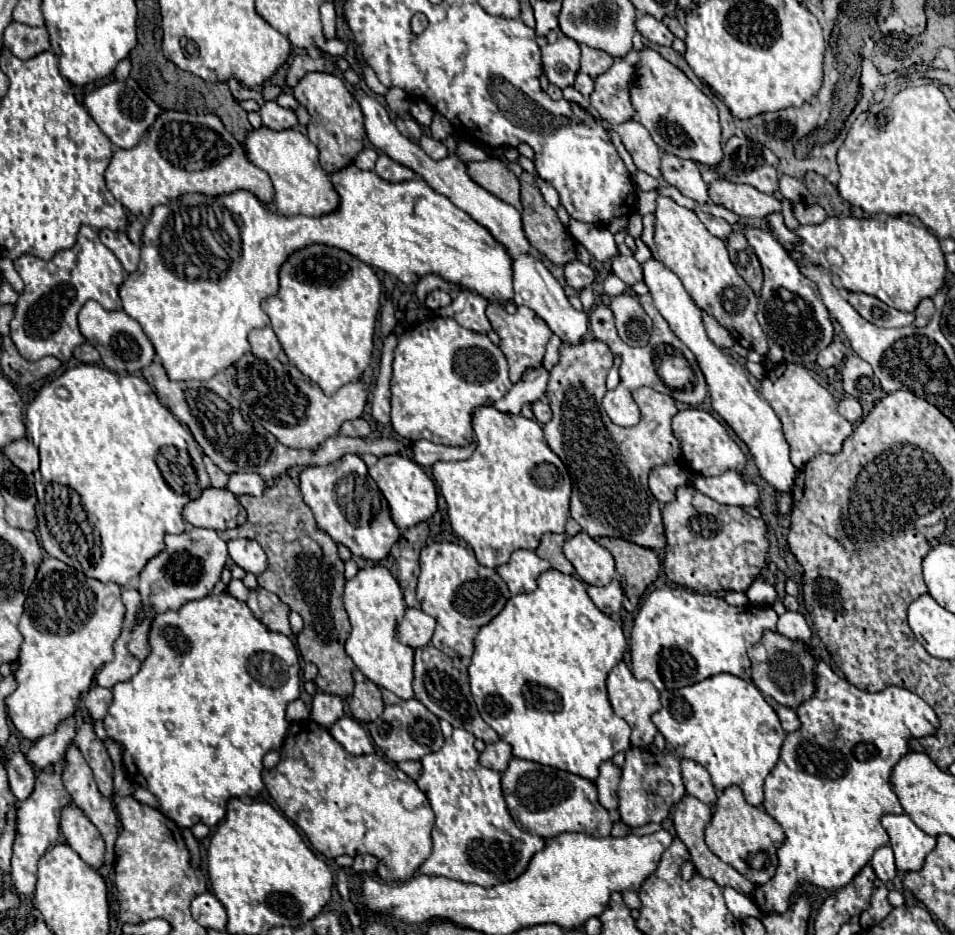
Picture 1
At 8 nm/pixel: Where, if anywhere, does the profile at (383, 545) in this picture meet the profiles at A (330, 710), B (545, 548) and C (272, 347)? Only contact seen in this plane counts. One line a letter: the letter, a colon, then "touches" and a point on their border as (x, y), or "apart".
A: apart
B: apart
C: apart

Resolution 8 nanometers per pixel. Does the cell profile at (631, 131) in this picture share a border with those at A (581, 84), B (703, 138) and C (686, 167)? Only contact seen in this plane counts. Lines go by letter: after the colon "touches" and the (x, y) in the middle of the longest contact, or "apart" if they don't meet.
A: apart
B: touches (649, 134)
C: touches (660, 165)

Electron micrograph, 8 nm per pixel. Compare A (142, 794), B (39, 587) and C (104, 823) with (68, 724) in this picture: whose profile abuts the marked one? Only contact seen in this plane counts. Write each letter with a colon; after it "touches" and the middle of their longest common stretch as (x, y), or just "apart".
A: apart
B: touches (55, 727)
C: touches (67, 751)

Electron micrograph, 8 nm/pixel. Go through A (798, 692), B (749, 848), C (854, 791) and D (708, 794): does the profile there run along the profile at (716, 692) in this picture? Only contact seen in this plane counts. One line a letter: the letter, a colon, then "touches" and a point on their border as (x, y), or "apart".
A: touches (759, 690)
B: touches (742, 795)
C: touches (771, 769)
D: touches (705, 770)

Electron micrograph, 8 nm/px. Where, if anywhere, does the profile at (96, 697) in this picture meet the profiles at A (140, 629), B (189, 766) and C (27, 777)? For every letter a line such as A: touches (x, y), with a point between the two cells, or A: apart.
A: touches (102, 686)
B: touches (109, 705)
C: apart

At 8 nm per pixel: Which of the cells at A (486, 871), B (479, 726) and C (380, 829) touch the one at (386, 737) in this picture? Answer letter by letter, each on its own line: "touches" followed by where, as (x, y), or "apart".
A: touches (434, 752)
B: touches (426, 708)
C: touches (384, 758)

